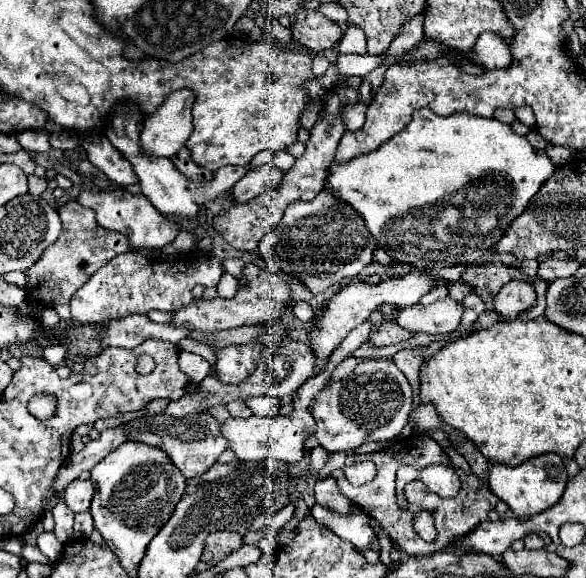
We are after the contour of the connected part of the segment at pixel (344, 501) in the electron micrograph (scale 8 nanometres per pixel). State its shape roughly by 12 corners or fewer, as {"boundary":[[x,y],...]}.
{"boundary":[[333,476],[309,477],[313,494],[303,496],[308,507],[317,500],[337,514],[353,510],[351,500],[337,488]]}

